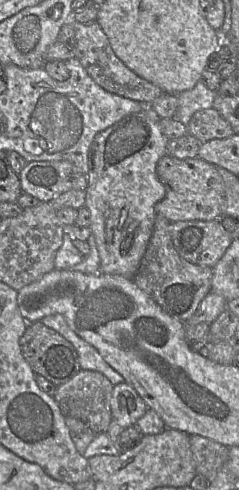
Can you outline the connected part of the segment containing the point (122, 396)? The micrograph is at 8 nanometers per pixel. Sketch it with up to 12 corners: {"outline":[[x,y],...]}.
{"outline":[[126,382],[113,386],[112,421],[136,425],[148,409]]}

